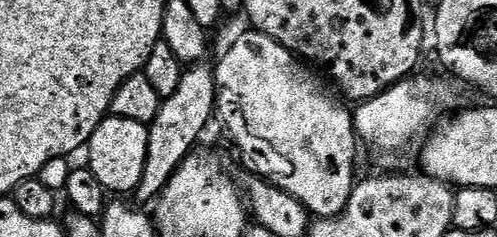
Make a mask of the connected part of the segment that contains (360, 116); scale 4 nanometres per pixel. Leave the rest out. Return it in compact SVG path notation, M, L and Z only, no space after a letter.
M421 75L403 79L398 84L391 85L387 91L380 92L375 98L356 105L353 126L364 143L366 140L371 147L378 148L381 152L395 152L405 147L409 140L415 139L425 127L428 129L434 123L432 120L436 112L458 107L456 104L460 102L461 96L457 93L458 85L452 79L428 80Z

